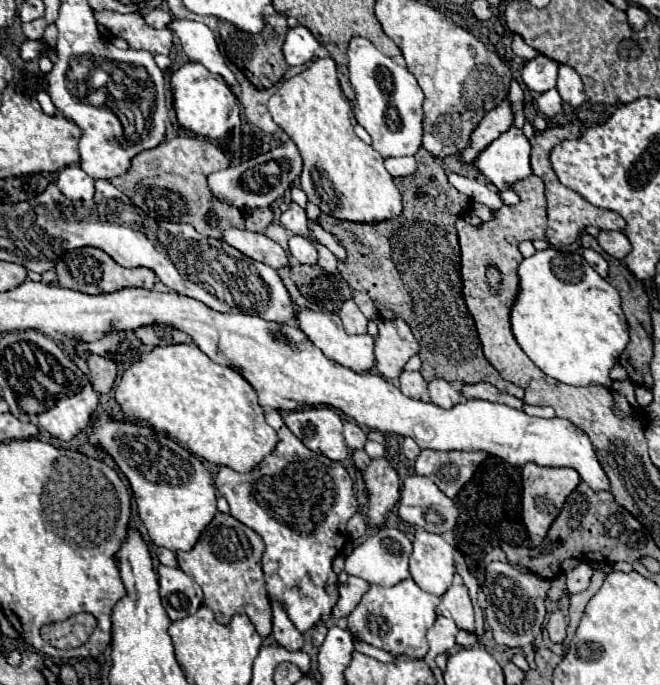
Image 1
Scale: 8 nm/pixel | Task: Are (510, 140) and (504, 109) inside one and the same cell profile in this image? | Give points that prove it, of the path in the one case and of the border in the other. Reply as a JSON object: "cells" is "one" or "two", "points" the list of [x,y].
{"cells":"two","points":[[472,165],[477,160],[477,155],[491,141],[498,139],[501,133],[505,133],[506,130],[513,126]]}

